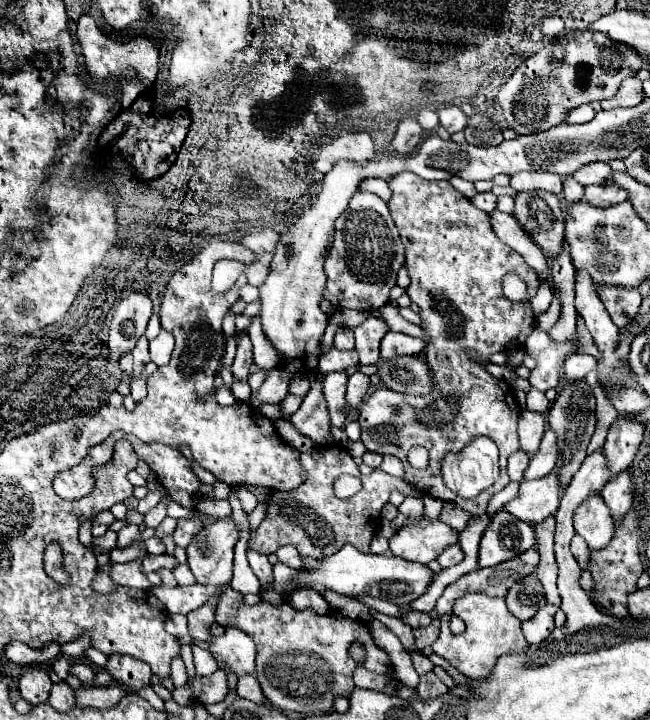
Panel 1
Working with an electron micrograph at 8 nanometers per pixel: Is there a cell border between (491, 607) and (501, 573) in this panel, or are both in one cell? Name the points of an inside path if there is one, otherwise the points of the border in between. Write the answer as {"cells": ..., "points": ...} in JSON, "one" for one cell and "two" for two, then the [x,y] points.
{"cells":"two","points":[[439,617],[444,616],[444,614],[451,615],[454,602],[468,592],[479,592],[488,596],[505,598]]}

